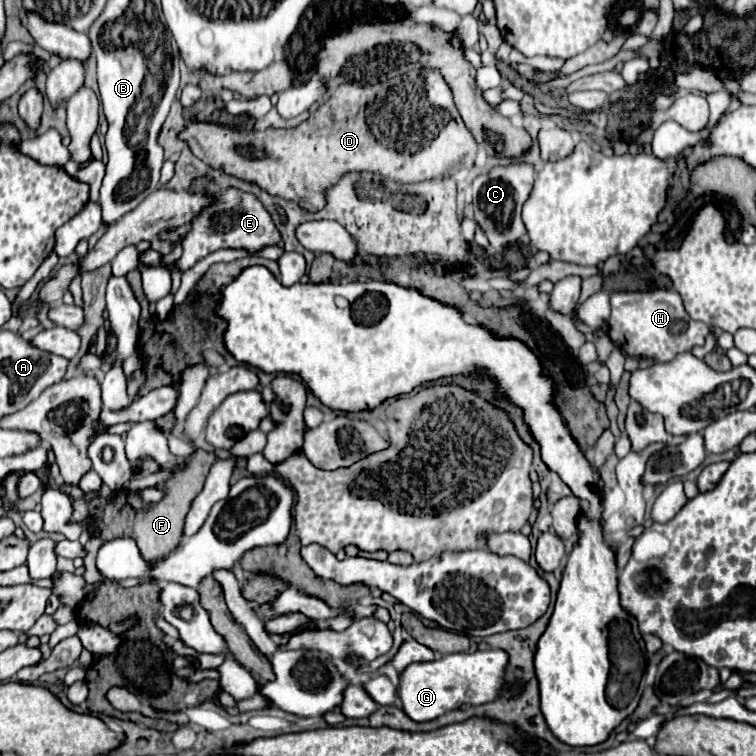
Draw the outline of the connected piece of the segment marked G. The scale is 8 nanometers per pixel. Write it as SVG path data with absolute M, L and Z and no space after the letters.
M476 650L472 654L470 652L446 654L432 662L410 664L400 674L398 696L402 700L402 708L412 720L426 722L446 714L448 710L456 710L470 700L472 706L494 702L506 684L504 682L506 666L508 666L508 652L504 650Z

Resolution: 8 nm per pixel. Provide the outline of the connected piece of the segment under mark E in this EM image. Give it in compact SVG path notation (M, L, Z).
M208 176L194 178L188 192L208 192L212 196L212 202L204 206L196 218L192 218L190 232L182 236L182 256L178 260L180 270L192 268L200 258L220 248L244 248L250 254L256 254L262 248L276 246L280 242L280 232L270 212L254 194L242 192L238 188L216 188Z

